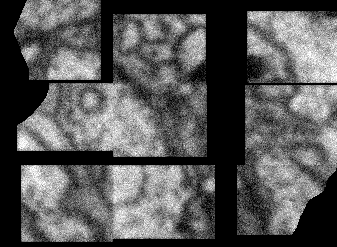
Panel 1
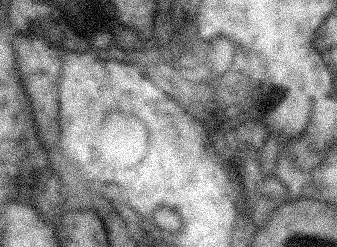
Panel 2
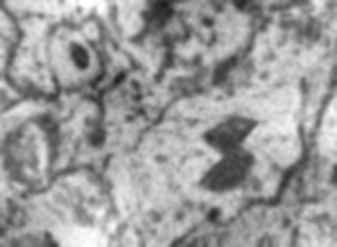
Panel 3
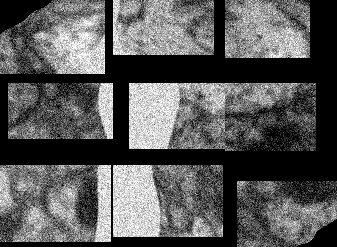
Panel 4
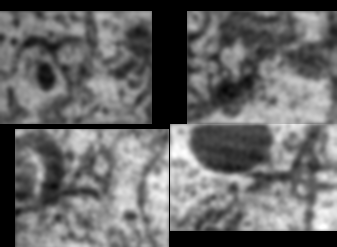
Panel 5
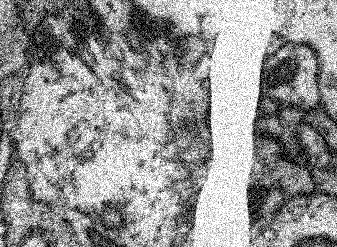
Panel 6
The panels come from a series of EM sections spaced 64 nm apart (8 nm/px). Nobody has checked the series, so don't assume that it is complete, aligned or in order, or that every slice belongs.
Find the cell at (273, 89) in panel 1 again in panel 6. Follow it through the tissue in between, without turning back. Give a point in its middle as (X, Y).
(273, 44)

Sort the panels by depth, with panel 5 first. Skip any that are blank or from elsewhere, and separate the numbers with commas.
5, 3, 6, 4, 2, 1

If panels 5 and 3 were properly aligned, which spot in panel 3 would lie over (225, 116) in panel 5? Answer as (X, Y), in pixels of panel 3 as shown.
(221, 98)

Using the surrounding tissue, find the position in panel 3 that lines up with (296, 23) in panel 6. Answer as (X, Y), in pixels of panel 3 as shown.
(73, 7)

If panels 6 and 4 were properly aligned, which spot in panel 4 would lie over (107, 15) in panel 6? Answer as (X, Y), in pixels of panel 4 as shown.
(289, 207)

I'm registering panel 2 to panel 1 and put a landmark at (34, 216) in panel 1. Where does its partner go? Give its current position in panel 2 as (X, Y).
(52, 226)

